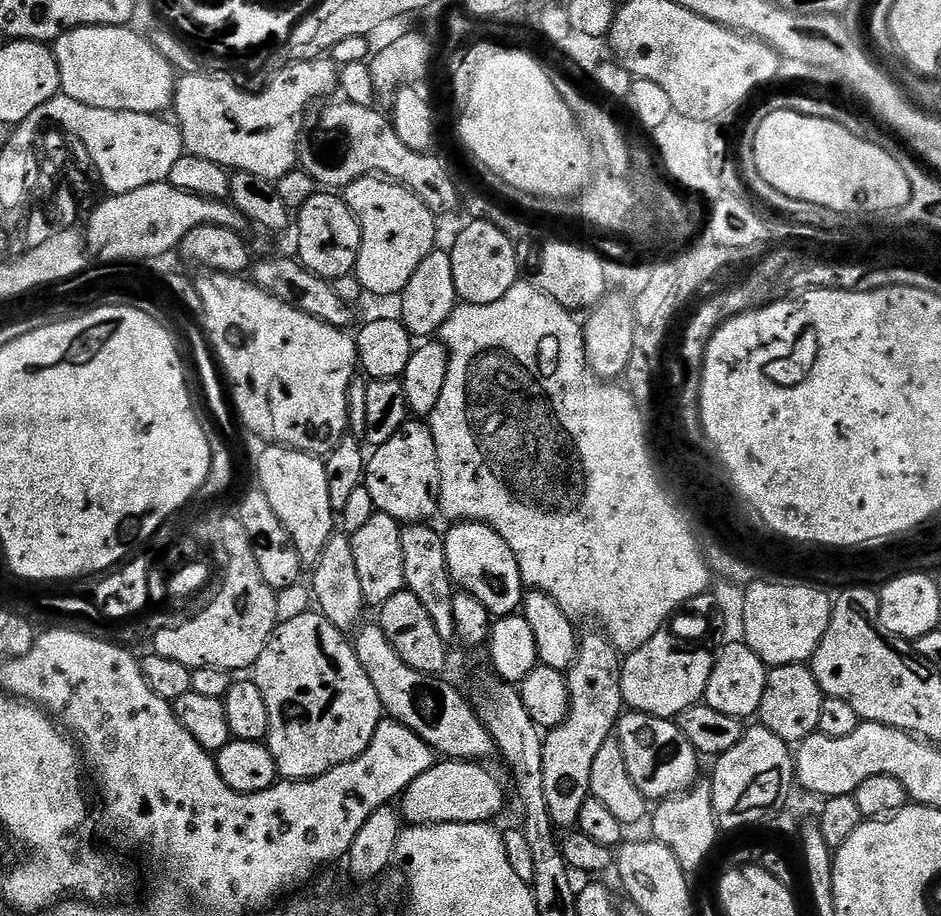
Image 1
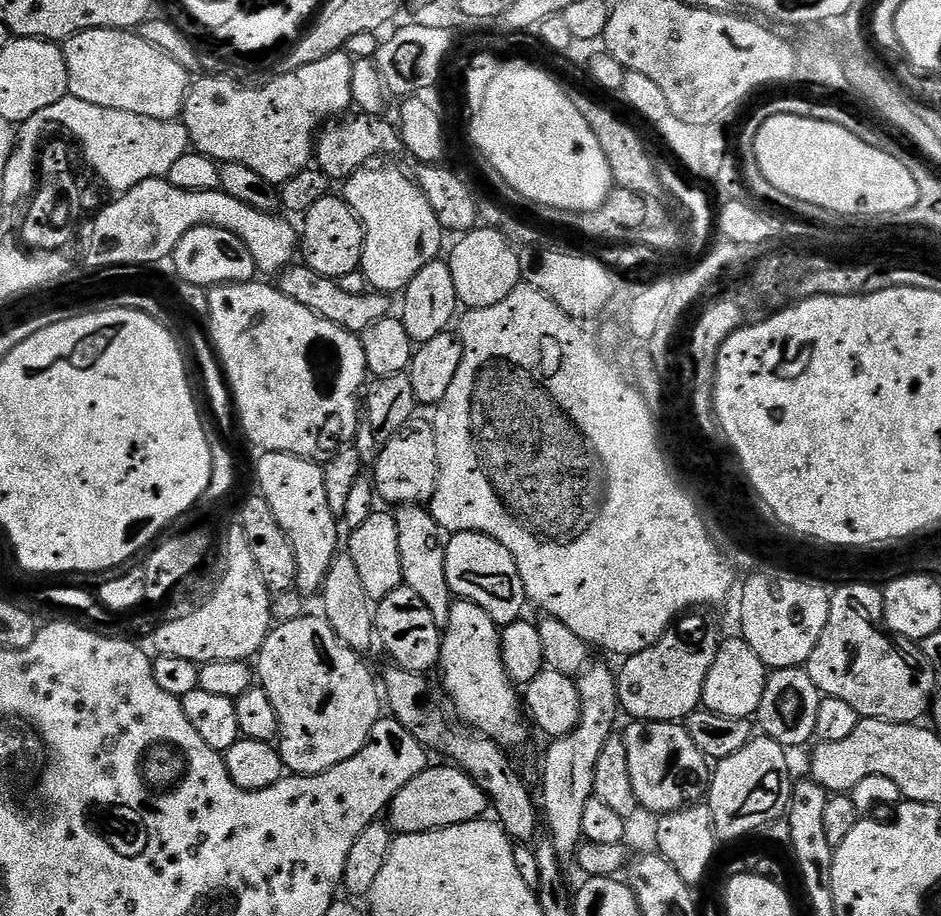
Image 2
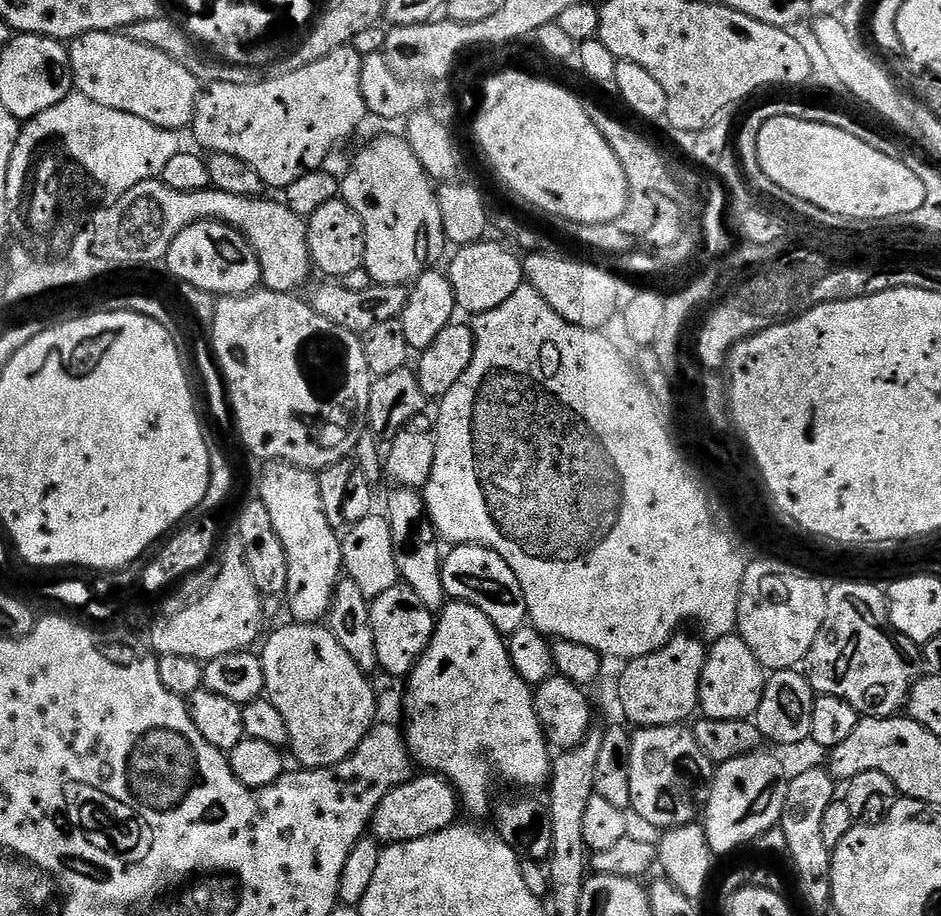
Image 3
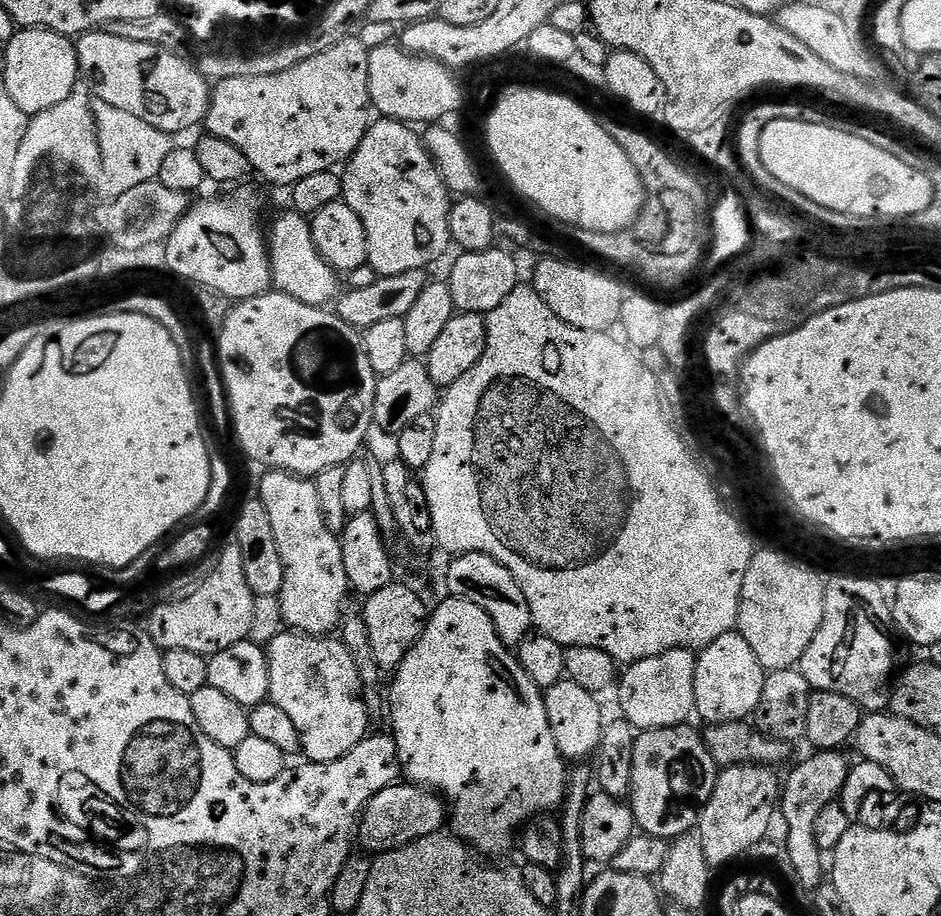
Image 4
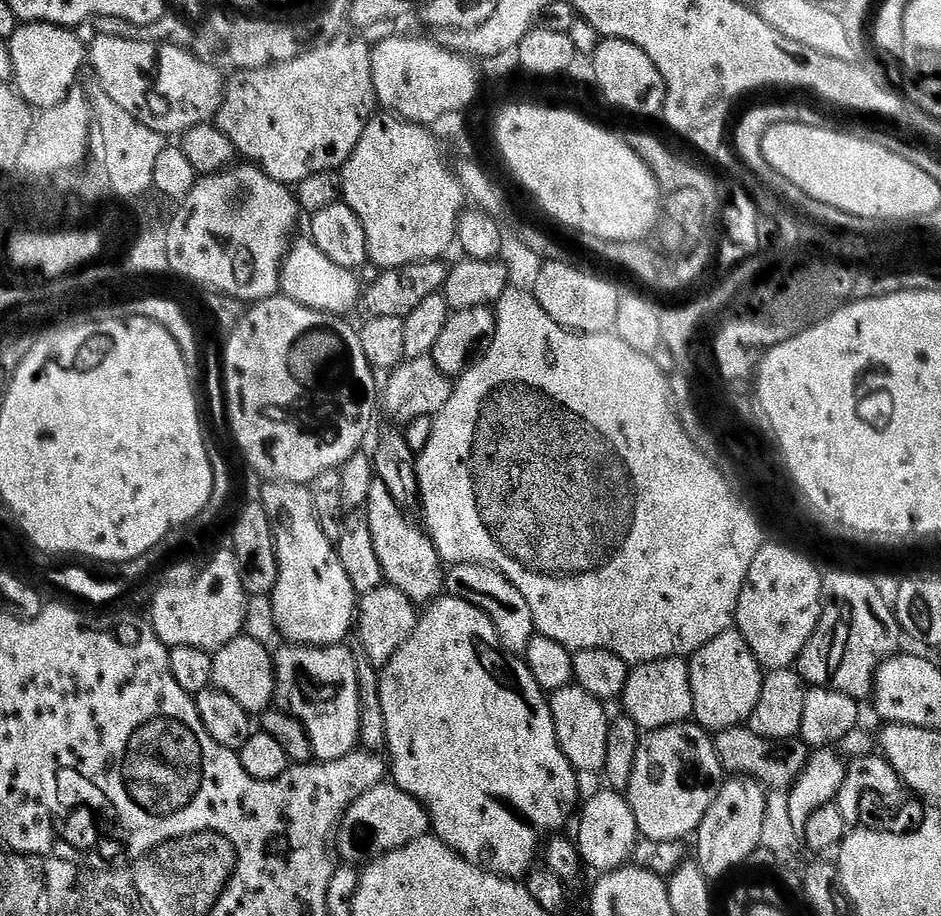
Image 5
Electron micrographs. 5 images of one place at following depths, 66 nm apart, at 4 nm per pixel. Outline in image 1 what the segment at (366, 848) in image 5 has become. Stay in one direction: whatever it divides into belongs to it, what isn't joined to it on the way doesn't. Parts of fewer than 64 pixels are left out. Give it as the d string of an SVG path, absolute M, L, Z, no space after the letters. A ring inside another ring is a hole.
M444 758L433 763L432 768L426 770L426 774L410 782L410 786L399 801L398 808L402 813L403 823L408 826L414 824L486 824L495 821L495 816L504 808L504 784L483 763Z

